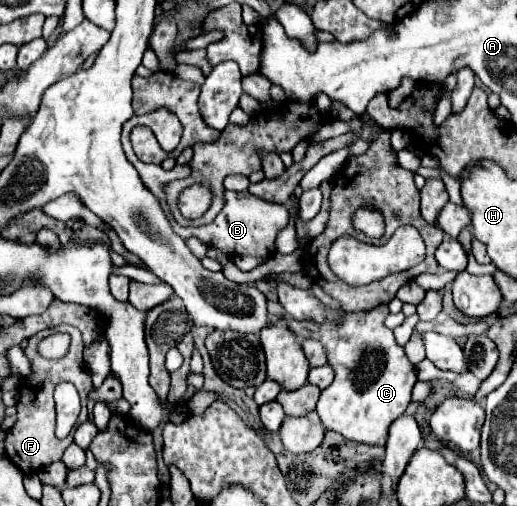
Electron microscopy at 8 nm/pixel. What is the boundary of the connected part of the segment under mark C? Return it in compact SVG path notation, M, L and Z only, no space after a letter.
M268 303L268 315L286 319L288 329L302 339L320 341L328 355L328 365L334 369L334 381L318 399L316 411L326 429L332 429L356 443L386 445L388 423L400 417L410 399L416 383L414 365L404 355L404 349L394 341L392 331L384 325L388 317L388 303L378 303L374 311L342 311L326 307L326 323L310 323L290 319L280 303Z

